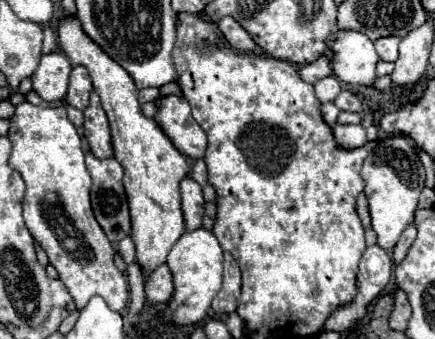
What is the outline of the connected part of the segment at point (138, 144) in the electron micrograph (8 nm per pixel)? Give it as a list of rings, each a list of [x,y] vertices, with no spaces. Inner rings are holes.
[[[62,17],[58,21],[58,43],[62,47],[62,51],[66,53],[66,57],[70,59],[72,65],[82,65],[90,71],[92,83],[96,93],[102,99],[102,107],[108,115],[110,121],[110,129],[112,129],[112,143],[114,143],[114,159],[118,159],[122,163],[124,171],[124,189],[128,195],[128,203],[130,203],[130,217],[132,217],[132,239],[136,243],[136,261],[142,265],[144,269],[144,277],[148,277],[148,273],[152,273],[152,269],[160,267],[166,263],[168,251],[174,247],[174,243],[180,239],[180,235],[184,233],[184,217],[182,217],[182,209],[180,209],[180,181],[188,175],[190,165],[188,161],[182,157],[182,153],[172,145],[172,141],[168,139],[168,135],[162,131],[162,127],[154,121],[144,117],[142,113],[142,103],[138,101],[138,89],[134,79],[128,75],[128,71],[118,65],[112,57],[108,57],[100,45],[96,45],[82,29],[80,21],[76,17]]]

